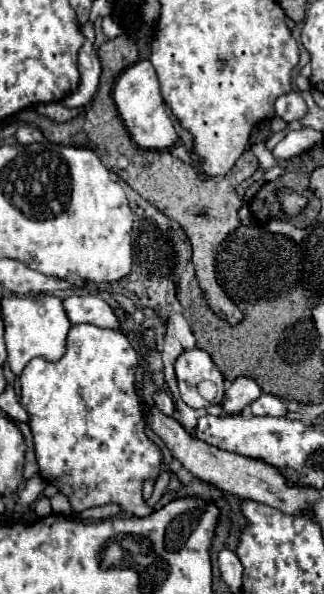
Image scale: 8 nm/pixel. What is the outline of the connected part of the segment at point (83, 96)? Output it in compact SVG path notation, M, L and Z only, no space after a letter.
M86 23L82 27L82 33L86 37L86 43L82 45L80 53L78 53L78 69L80 69L80 85L74 93L70 93L62 103L66 107L86 107L92 103L92 97L98 89L98 79L100 79L100 57L98 51L94 47L94 39L96 39L96 31L92 23Z

